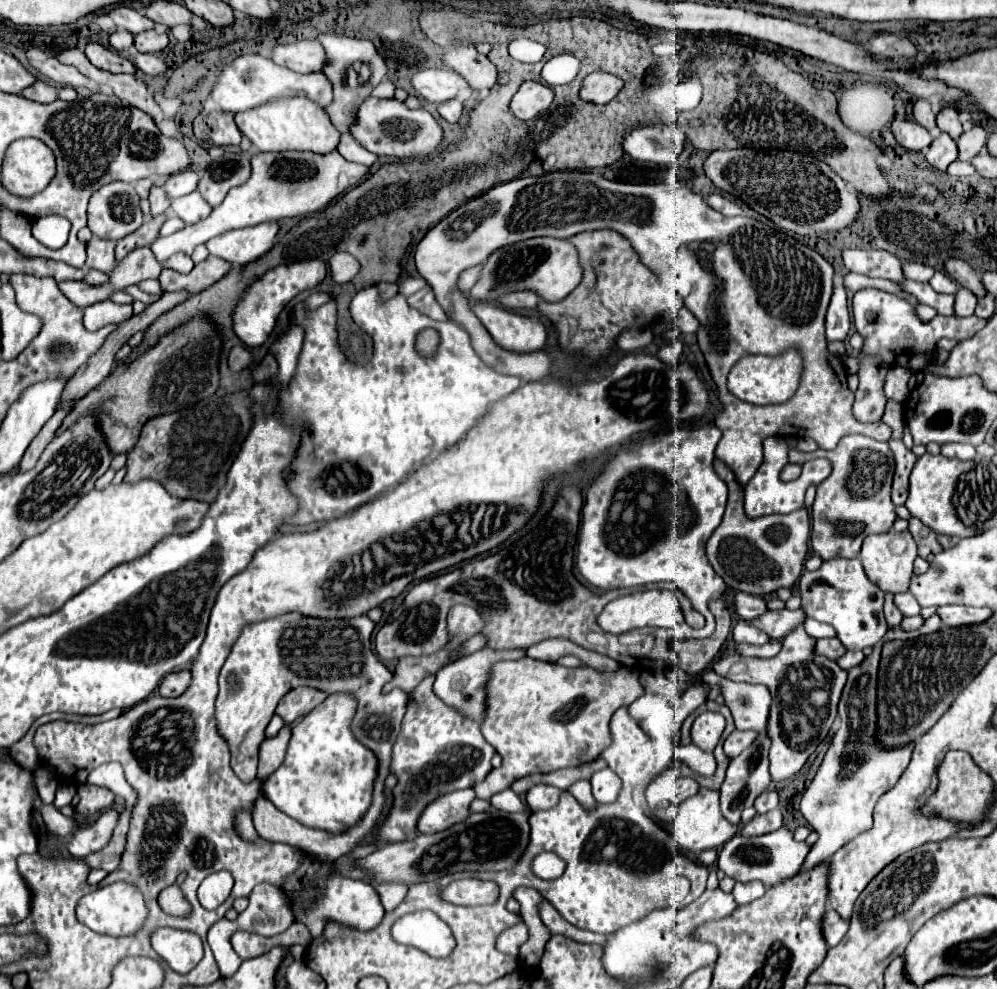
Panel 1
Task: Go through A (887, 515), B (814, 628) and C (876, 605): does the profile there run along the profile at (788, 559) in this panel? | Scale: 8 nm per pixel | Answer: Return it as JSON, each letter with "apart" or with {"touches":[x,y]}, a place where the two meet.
{"A":{"touches":[810,531]},"B":"apart","C":{"touches":[799,578]}}

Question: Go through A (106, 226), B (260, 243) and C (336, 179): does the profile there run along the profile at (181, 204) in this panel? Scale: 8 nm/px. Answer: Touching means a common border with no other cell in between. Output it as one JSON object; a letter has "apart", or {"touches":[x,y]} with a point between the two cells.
{"A":"apart","B":"apart","C":{"touches":[201,219]}}

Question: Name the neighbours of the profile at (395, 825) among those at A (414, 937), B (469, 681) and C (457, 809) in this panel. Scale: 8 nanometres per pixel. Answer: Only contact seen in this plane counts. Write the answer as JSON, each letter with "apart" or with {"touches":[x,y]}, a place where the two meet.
{"A":"apart","B":{"touches":[450,706]},"C":{"touches":[435,799]}}

